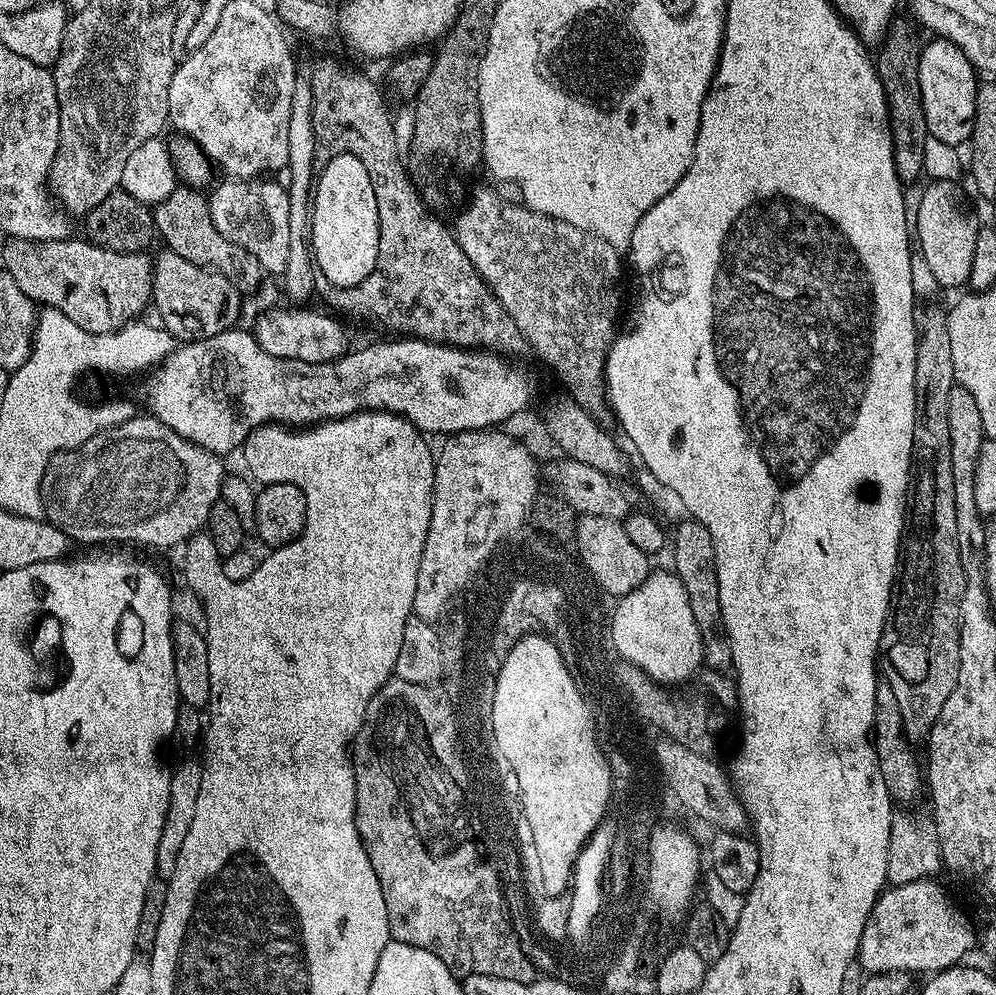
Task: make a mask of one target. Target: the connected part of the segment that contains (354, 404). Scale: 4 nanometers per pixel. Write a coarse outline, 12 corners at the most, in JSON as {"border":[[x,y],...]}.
{"border":[[388,338],[311,364],[181,343],[151,415],[225,454],[263,424],[393,412],[492,430],[536,388],[494,352]]}

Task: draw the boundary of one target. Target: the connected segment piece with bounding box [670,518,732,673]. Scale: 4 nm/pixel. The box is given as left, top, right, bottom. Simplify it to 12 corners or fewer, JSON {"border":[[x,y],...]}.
{"border":[[684,518],[670,536],[702,638],[703,667],[727,673],[710,530]]}

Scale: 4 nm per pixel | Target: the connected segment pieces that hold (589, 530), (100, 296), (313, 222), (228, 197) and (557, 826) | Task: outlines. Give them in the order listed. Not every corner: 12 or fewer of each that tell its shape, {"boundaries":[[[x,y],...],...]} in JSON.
{"boundaries":[[[580,516],[575,551],[604,588],[630,594],[650,557],[623,523]],[[14,240],[7,275],[87,332],[152,304],[153,257]],[[349,152],[325,161],[310,250],[337,289],[377,265],[377,199]],[[225,179],[208,196],[214,226],[265,273],[290,258],[283,183]],[[523,636],[492,707],[540,884],[560,897],[607,758],[552,640]]]}

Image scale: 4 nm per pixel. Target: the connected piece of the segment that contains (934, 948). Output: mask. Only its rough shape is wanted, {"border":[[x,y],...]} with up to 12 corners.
{"border":[[935,879],[892,884],[862,930],[865,973],[955,968],[977,929]]}

